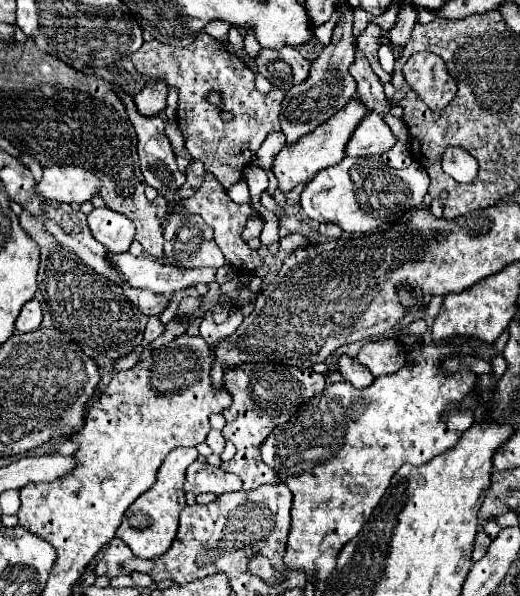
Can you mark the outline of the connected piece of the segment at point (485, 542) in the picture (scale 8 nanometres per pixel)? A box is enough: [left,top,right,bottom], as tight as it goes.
[473,531,491,561]

